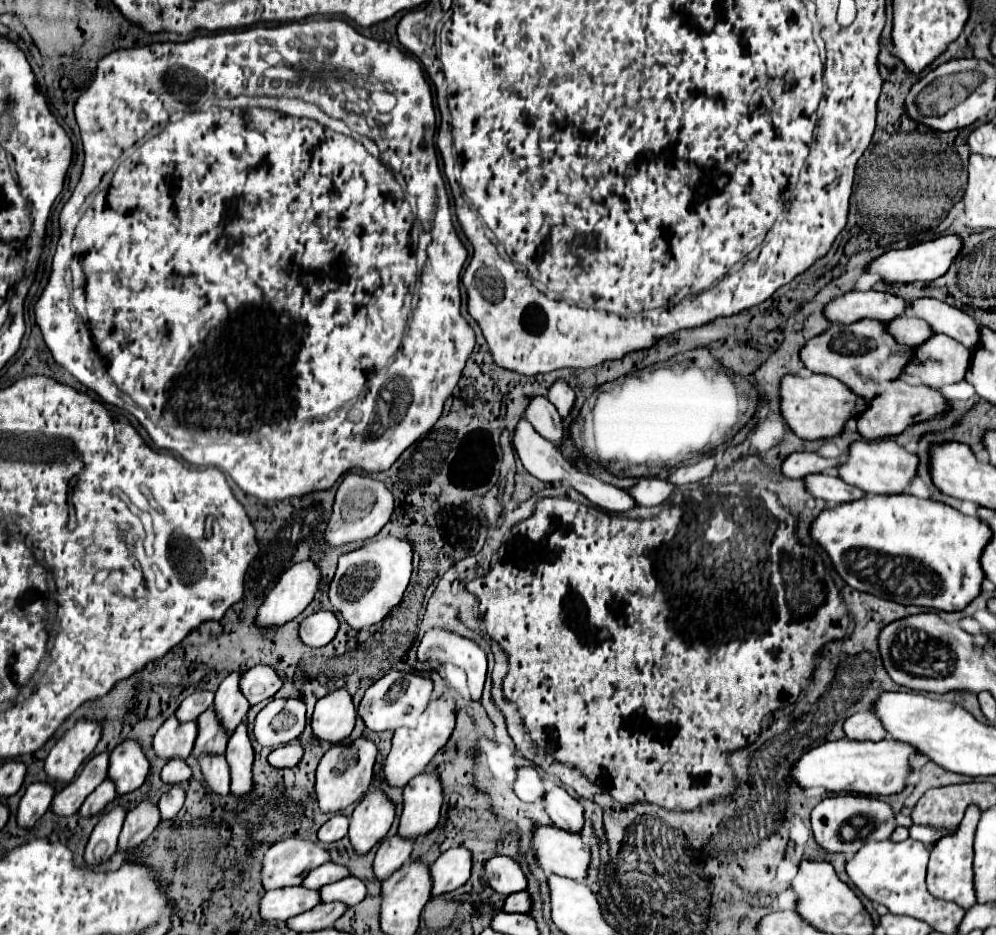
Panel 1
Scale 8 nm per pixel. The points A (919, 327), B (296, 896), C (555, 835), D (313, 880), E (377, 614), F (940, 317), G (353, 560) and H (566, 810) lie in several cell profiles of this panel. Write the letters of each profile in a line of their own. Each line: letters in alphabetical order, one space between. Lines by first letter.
A
B
C
D
E G
F
H

